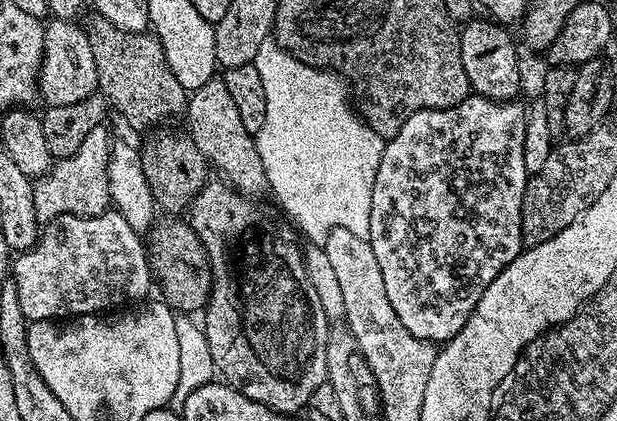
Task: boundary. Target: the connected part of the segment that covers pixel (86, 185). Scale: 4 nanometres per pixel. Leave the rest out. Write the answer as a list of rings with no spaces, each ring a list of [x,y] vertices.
[[[101,125],[81,141],[81,149],[73,157],[58,160],[48,174],[34,180],[33,205],[40,224],[46,225],[61,215],[101,215],[112,206],[107,180],[112,146],[113,138],[106,126]]]

